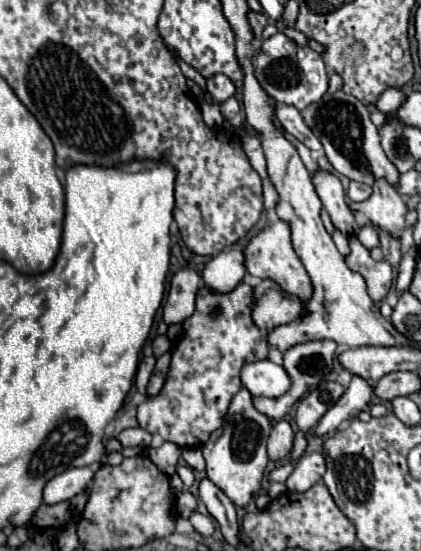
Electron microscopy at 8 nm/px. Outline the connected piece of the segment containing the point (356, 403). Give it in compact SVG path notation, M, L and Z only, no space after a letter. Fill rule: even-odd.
M353 376L349 388L341 396L337 404L333 404L325 416L315 426L315 436L327 436L329 432L335 432L343 422L353 420L359 416L359 412L369 410L369 400L373 396L373 388L359 376Z

